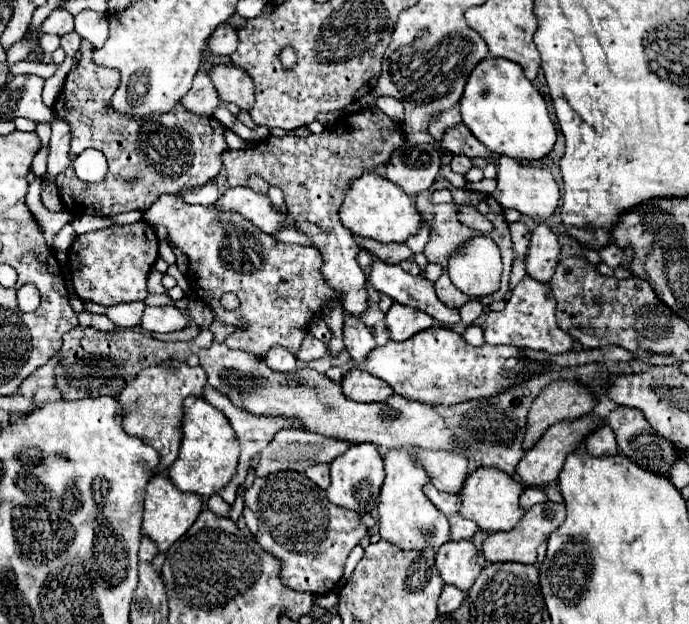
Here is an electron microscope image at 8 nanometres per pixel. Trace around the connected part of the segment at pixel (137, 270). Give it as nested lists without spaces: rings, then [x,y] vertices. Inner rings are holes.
[[[127,224],[107,230],[87,232],[75,238],[71,244],[71,282],[73,290],[81,300],[95,302],[101,306],[115,306],[121,302],[135,302],[147,298],[147,276],[157,260],[159,240],[155,230],[145,224]]]

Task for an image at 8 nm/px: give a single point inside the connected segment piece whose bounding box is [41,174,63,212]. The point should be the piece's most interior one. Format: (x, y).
(50, 198)

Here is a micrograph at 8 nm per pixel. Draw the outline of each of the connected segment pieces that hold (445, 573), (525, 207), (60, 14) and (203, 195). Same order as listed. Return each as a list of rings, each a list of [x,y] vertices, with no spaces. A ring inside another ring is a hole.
[[[449,540],[437,550],[437,570],[445,584],[453,584],[459,590],[467,592],[475,578],[481,572],[481,566],[477,562],[479,550],[471,540]]]
[[[509,156],[499,158],[497,168],[497,190],[493,192],[493,198],[507,210],[513,208],[519,214],[525,216],[539,216],[549,218],[555,208],[559,206],[559,186],[553,180],[549,168],[535,168],[531,164],[521,164],[517,160],[509,160]]]
[[[53,10],[51,16],[43,22],[41,30],[31,38],[31,44],[33,44],[33,50],[37,50],[39,46],[39,38],[43,34],[57,34],[57,36],[63,36],[63,34],[69,34],[73,32],[73,16],[65,10]]]
[[[209,182],[203,188],[197,188],[193,192],[181,192],[179,198],[185,204],[203,204],[205,206],[205,204],[213,204],[219,198],[219,190],[217,190],[215,182]]]

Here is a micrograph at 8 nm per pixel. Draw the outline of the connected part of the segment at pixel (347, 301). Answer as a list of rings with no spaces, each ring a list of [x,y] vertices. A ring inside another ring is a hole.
[[[367,106],[325,126],[321,134],[309,134],[307,138],[289,134],[269,136],[245,150],[227,150],[223,154],[223,164],[231,186],[245,186],[251,174],[259,174],[269,186],[279,186],[285,192],[287,212],[295,218],[299,232],[309,236],[323,256],[321,273],[325,284],[337,292],[345,312],[359,316],[369,308],[367,276],[355,260],[359,252],[357,242],[341,224],[339,208],[351,182],[363,172],[387,164],[391,152],[403,144],[403,126],[383,114],[377,106]]]

